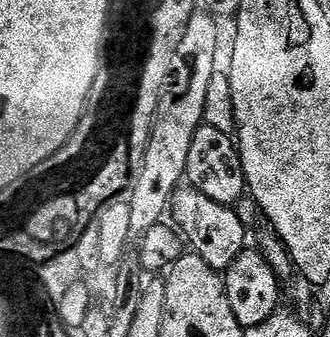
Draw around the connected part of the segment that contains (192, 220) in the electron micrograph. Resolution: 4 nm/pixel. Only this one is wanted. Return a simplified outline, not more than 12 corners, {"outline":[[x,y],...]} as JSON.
{"outline":[[181,186],[170,217],[189,248],[222,273],[244,252],[233,206]]}

